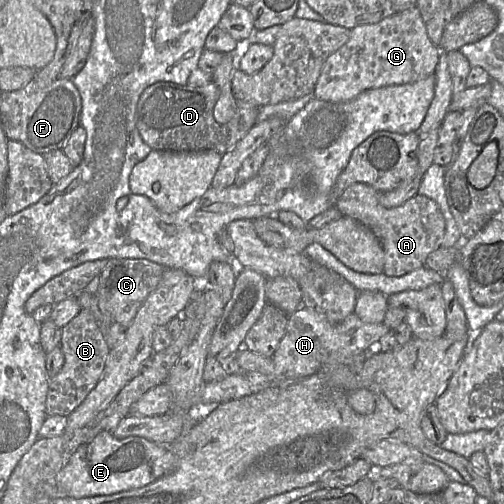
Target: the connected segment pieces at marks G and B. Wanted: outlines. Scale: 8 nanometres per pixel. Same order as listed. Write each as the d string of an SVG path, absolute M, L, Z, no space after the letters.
M418 8L398 11L377 23L351 29L348 42L326 60L314 95L319 100L339 103L369 89L414 83L434 73L439 55Z
M86 309L62 327L60 348L65 360L60 370L49 381L46 413L68 417L96 386L104 370L109 346L93 314Z

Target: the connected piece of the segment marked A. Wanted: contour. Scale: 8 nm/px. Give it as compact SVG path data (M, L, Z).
M365 183L348 186L335 207L343 216L357 220L367 226L382 244L385 253L384 273L399 277L424 267L427 257L442 246L446 222L435 201L416 194L396 208L385 208L379 203L380 192Z

